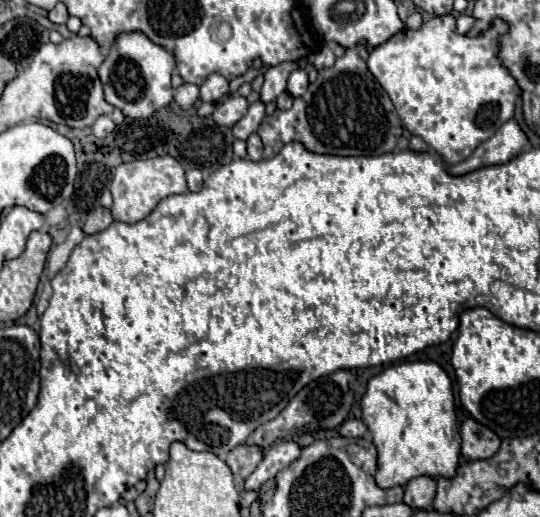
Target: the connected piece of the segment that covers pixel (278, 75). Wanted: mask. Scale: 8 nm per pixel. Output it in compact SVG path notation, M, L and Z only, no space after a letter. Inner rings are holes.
M282 63L282 65L270 67L264 73L264 85L262 85L262 91L260 91L260 101L262 103L276 101L276 97L286 91L286 79L288 79L288 75L294 67L296 67L294 63Z

